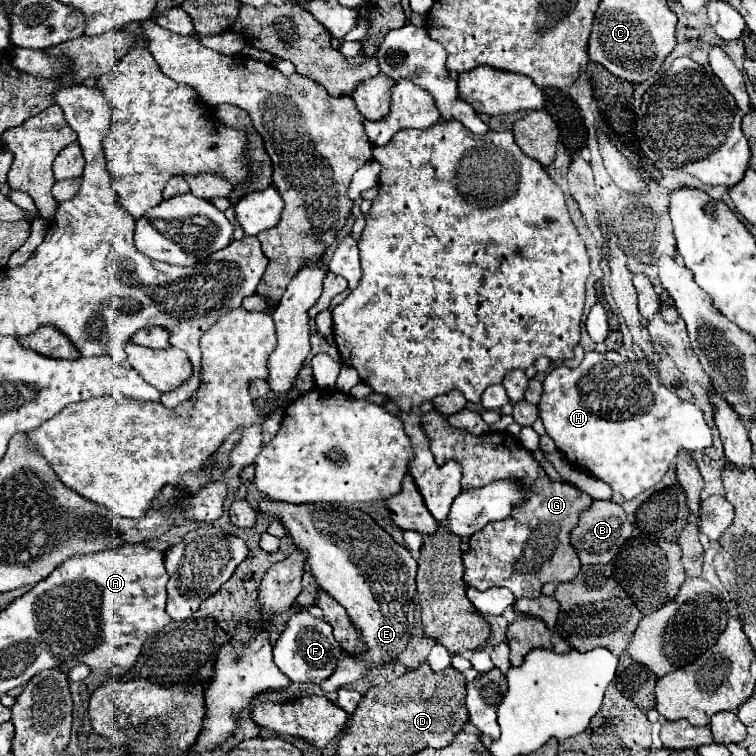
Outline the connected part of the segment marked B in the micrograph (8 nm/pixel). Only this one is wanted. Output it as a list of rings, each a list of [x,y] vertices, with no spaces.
[[[594,501],[590,509],[580,515],[578,527],[572,531],[572,545],[578,551],[582,565],[604,565],[620,553],[620,545],[628,541],[628,537],[636,535],[638,527],[628,519],[624,509],[614,501]]]

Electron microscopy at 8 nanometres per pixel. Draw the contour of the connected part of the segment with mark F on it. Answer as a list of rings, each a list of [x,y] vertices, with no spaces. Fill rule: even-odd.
[[[308,611],[292,615],[286,625],[286,631],[274,645],[274,661],[292,683],[318,683],[328,679],[336,669],[340,653],[342,647],[334,639],[332,627],[326,621],[312,617]]]

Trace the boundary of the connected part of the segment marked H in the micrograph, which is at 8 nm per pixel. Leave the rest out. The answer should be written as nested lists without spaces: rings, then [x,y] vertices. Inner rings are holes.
[[[588,351],[578,367],[570,369],[560,365],[550,371],[542,387],[542,399],[538,403],[540,419],[544,421],[546,433],[554,439],[560,453],[572,465],[608,483],[612,491],[620,493],[626,501],[654,487],[666,475],[678,451],[700,451],[712,445],[712,433],[702,411],[694,403],[686,403],[668,391],[648,363],[630,361],[616,351]]]

